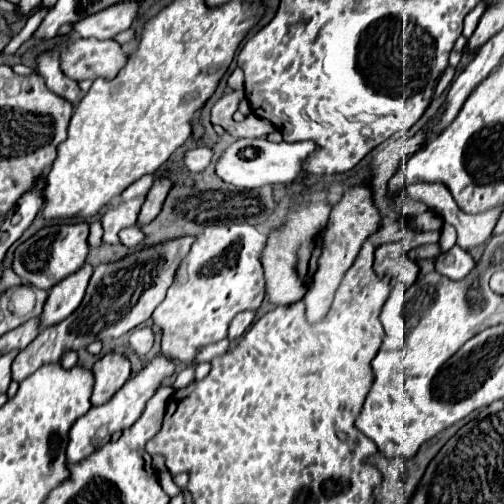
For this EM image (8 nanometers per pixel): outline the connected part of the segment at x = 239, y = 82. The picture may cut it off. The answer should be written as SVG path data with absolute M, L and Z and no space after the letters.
M235 68L229 76L229 88L233 90L245 90L245 74L241 68Z

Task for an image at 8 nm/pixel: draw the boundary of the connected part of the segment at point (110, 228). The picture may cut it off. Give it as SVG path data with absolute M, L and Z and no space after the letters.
M147 174L147 176L139 178L137 182L133 182L131 186L125 188L125 192L121 194L121 202L117 206L111 206L101 218L101 224L103 224L103 230L105 230L103 242L121 244L119 232L137 222L137 214L139 214L139 210L145 202L145 196L151 190L153 182L159 180L159 178L161 176Z

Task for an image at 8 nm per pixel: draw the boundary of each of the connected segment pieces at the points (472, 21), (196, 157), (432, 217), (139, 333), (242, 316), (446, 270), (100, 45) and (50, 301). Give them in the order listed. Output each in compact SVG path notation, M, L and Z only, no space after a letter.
M479 2L479 4L465 16L465 28L463 28L463 36L465 36L465 38L471 38L471 34L473 34L473 30L477 28L477 22L479 22L479 18L481 18L483 12L485 12L485 2Z
M201 146L201 148L193 148L185 154L185 166L193 172L203 172L209 164L211 164L211 158L213 158L213 150L207 148L207 146Z
M429 210L419 214L419 216L415 216L415 218L400 217L399 222L413 224L415 228L421 228L421 230L439 230L443 226L443 220L437 214L429 212Z
M137 326L137 328L131 332L129 348L131 348L137 356L145 356L145 354L153 348L153 342L155 342L155 332L153 332L153 328L149 328L149 326Z
M249 310L239 312L239 314L231 320L231 326L229 326L229 340L235 340L235 338L243 336L245 330L251 326L253 316L255 316L255 312L249 312Z
M453 246L449 252L443 252L435 262L435 270L451 280L465 278L473 268L475 268L475 260L471 258L469 252L465 252L459 246Z
M73 36L61 54L61 68L73 80L113 78L125 66L127 54L117 40Z
M85 264L75 274L67 276L61 284L55 284L47 296L47 302L43 306L43 312L39 316L39 330L45 330L53 324L59 324L65 320L75 308L81 304L85 296L85 288L89 284L93 268Z

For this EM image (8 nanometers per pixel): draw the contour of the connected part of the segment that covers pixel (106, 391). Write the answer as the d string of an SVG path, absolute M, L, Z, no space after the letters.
M105 354L93 364L95 386L91 394L91 404L105 404L131 376L131 364L123 354Z

